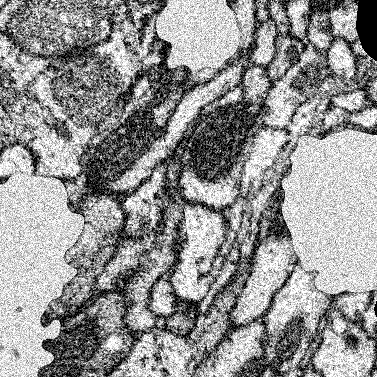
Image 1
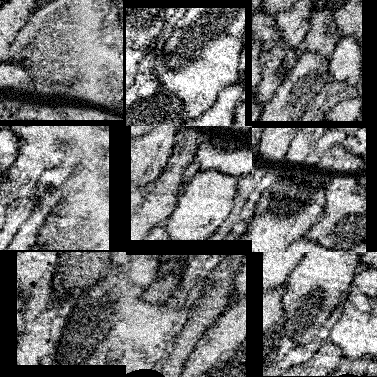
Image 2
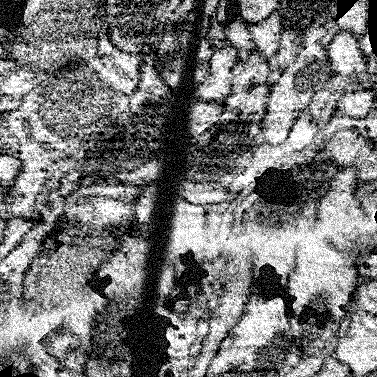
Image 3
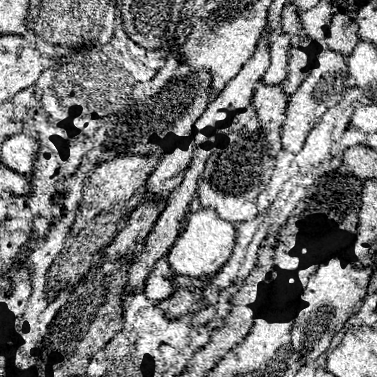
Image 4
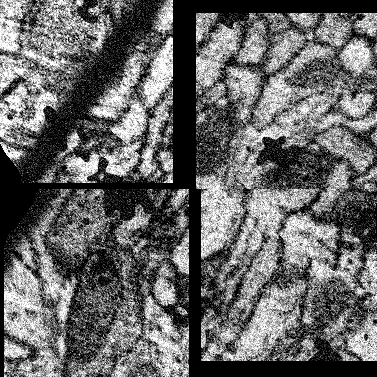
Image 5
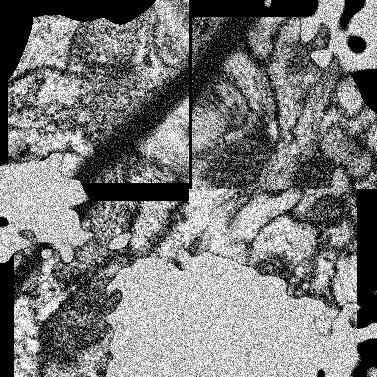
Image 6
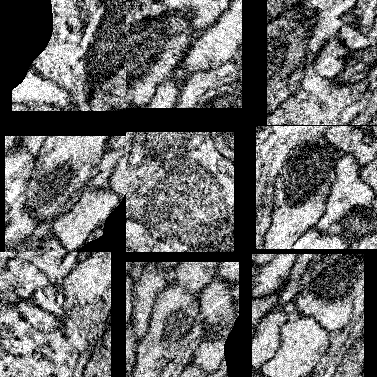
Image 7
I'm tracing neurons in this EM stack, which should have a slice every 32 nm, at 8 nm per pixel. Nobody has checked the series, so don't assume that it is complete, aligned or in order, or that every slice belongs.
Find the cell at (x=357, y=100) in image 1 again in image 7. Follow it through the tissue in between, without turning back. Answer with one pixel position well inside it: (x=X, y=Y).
(x=210, y=355)

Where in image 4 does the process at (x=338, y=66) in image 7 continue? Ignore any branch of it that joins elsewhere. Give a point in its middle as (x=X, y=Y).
(x=159, y=283)

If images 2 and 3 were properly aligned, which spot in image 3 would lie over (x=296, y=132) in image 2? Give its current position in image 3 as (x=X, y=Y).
(x=298, y=117)

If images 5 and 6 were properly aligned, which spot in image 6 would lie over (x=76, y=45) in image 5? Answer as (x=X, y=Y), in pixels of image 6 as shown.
(x=117, y=59)

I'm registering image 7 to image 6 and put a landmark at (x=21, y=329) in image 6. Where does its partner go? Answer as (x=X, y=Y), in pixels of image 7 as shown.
(x=68, y=65)

